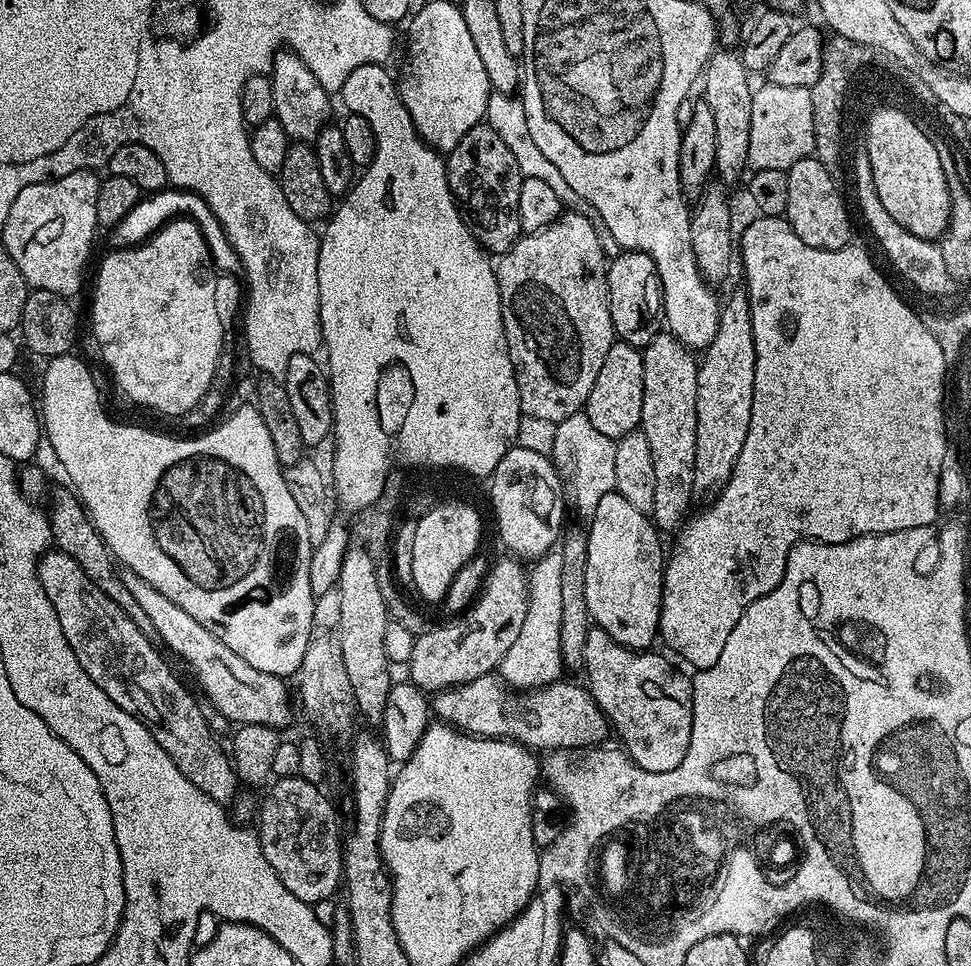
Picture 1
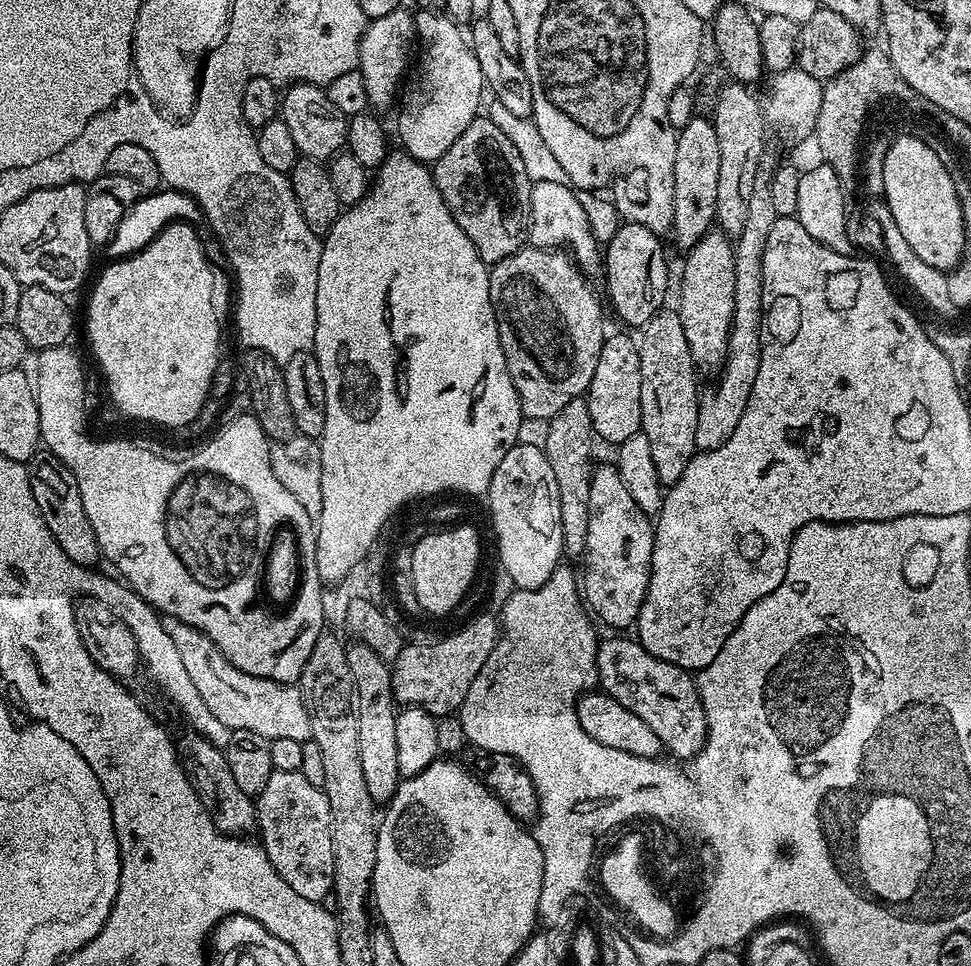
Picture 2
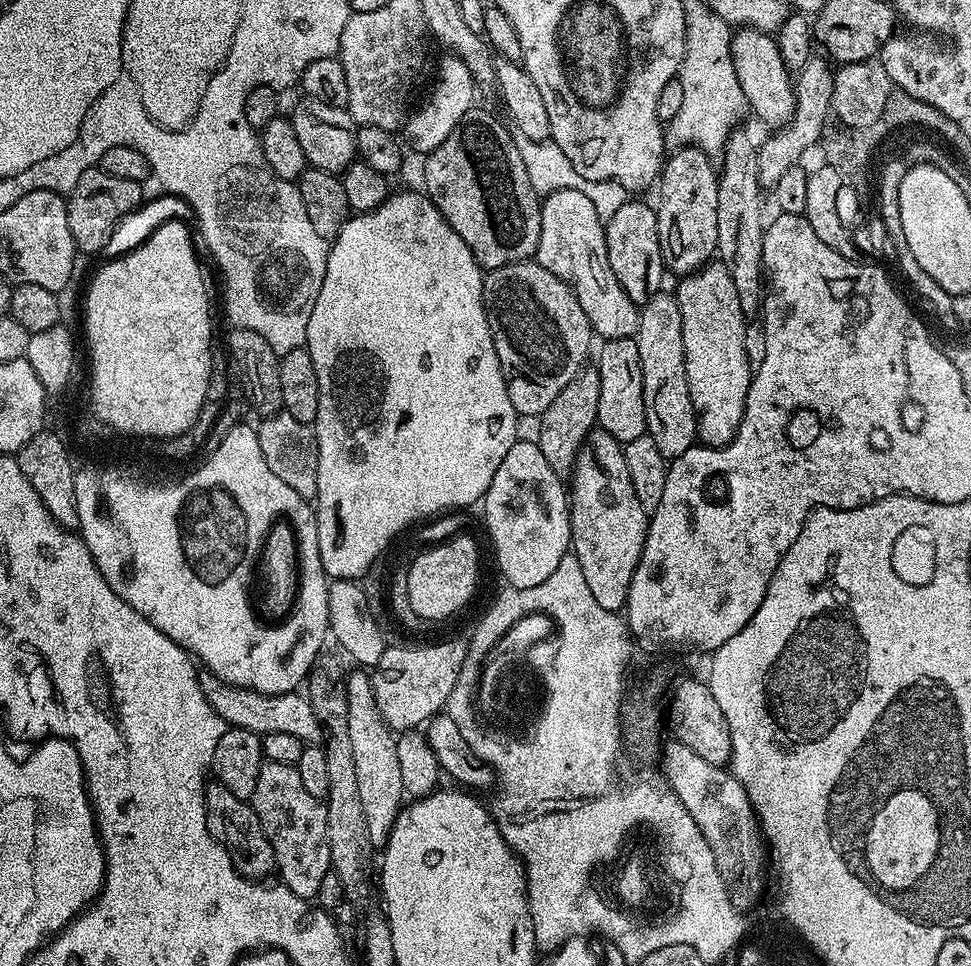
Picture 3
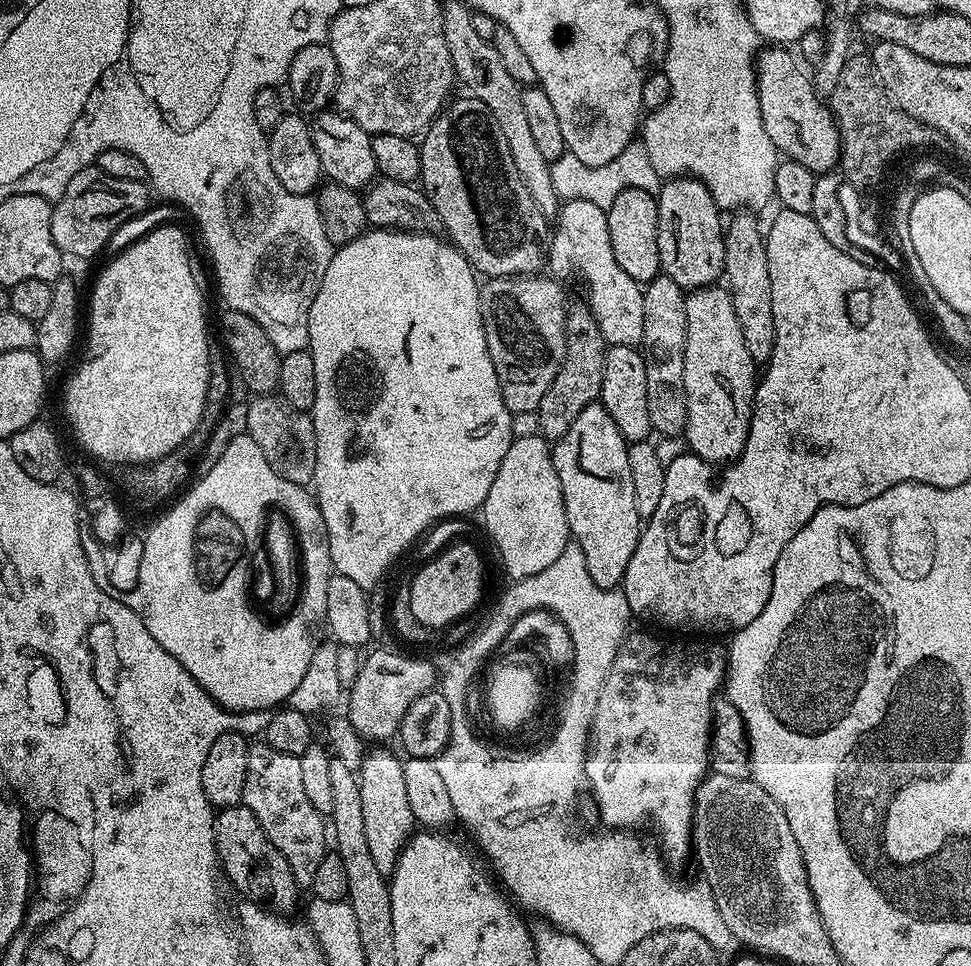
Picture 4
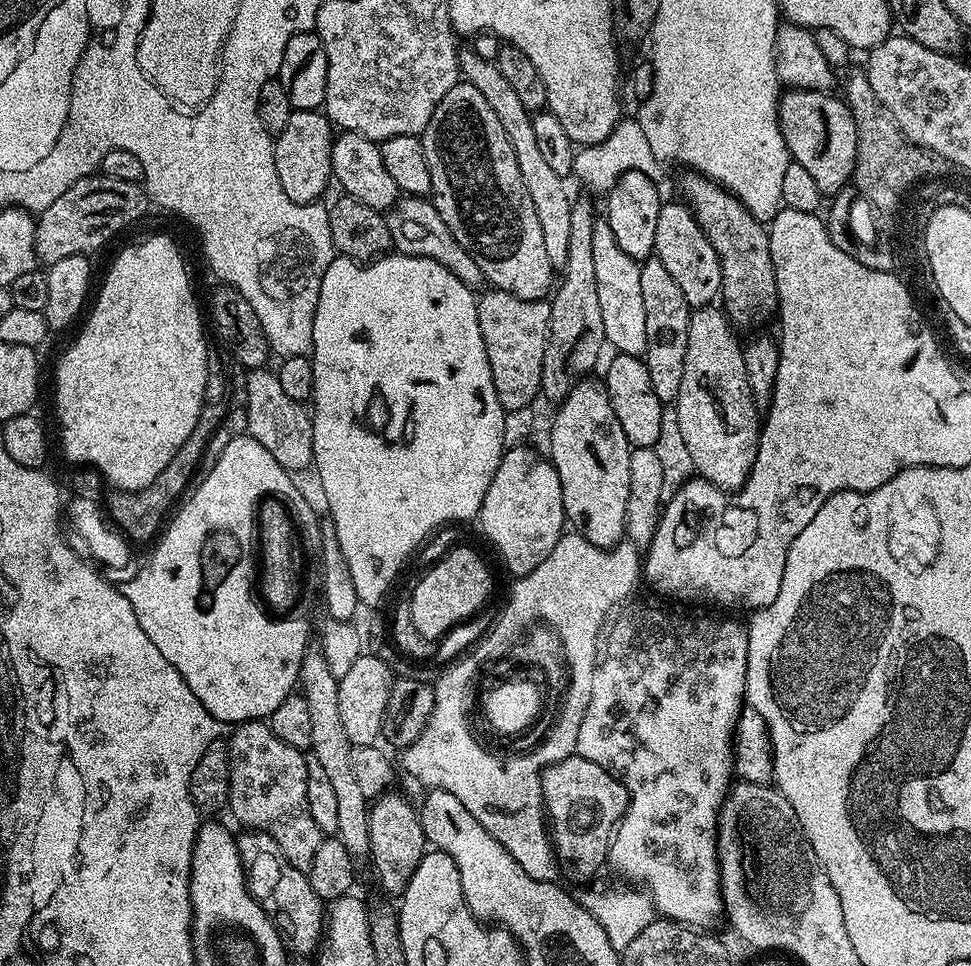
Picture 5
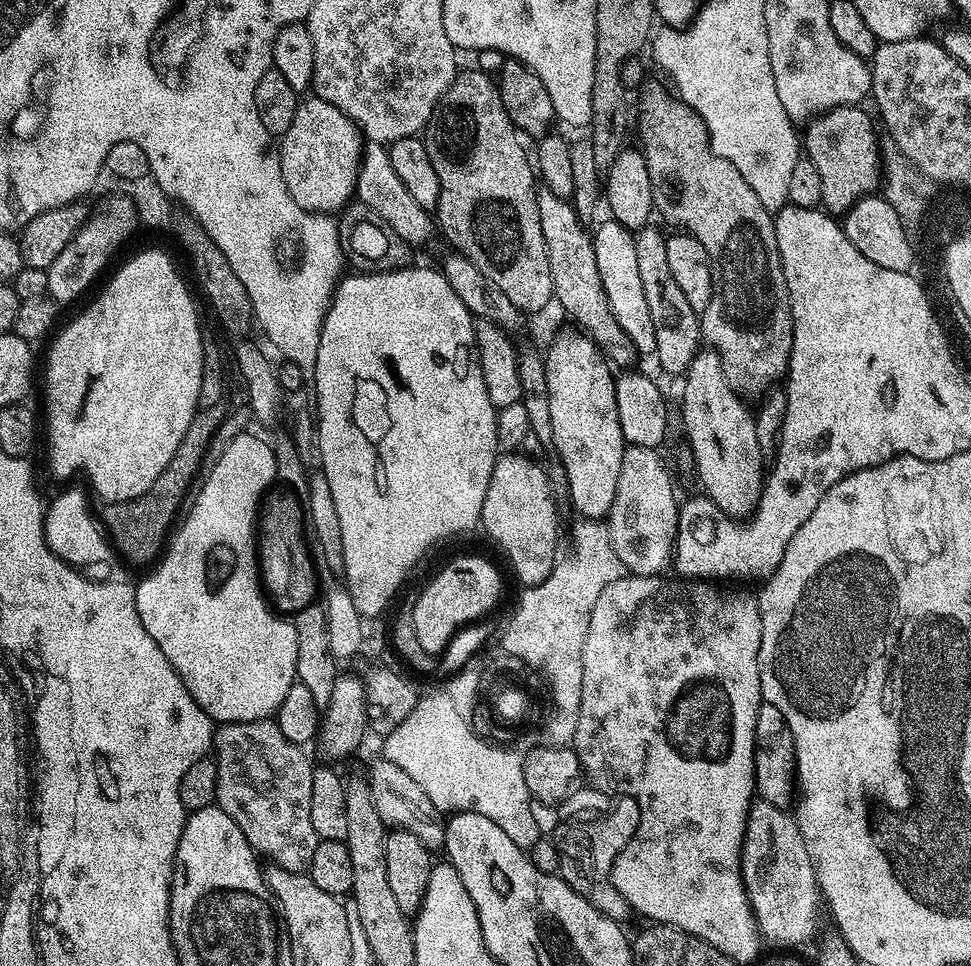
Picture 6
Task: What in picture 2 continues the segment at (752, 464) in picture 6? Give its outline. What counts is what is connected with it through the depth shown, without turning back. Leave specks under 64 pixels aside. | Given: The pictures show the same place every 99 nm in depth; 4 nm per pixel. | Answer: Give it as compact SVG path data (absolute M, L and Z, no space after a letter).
M719 230L705 234L693 248L687 249L684 260L684 273L680 276L680 305L678 311L682 318L682 330L686 330L686 342L690 346L692 362L701 373L719 373L728 357L730 326L734 318L734 250L733 241Z

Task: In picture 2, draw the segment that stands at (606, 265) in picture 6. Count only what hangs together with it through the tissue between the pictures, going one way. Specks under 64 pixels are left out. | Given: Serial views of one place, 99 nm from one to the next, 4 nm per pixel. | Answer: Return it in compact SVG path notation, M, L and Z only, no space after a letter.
M535 182L530 190L530 226L528 244L534 248L567 250L585 277L599 277L602 272L602 246L590 230L590 218L582 210L579 195L562 182Z

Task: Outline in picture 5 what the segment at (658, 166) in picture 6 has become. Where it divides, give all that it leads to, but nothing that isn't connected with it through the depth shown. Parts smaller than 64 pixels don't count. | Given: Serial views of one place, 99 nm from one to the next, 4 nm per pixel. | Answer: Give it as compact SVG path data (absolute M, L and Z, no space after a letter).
M684 174L680 180L683 203L692 209L698 226L710 238L710 246L718 254L722 266L720 296L723 311L737 329L752 328L763 320L773 319L776 312L776 279L774 262L770 258L768 228L750 214L733 192L727 192L721 184L715 184L707 176Z

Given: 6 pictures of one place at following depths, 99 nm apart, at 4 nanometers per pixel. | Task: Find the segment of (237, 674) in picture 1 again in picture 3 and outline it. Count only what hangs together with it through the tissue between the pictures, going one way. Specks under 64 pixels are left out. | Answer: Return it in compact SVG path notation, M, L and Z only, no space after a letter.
M204 670L199 673L200 688L210 702L210 706L221 716L225 725L233 728L245 728L261 734L294 734L294 738L305 742L320 742L325 739L326 729L319 717L308 703L307 695L299 691L264 696L249 688L239 688L219 680L211 672Z

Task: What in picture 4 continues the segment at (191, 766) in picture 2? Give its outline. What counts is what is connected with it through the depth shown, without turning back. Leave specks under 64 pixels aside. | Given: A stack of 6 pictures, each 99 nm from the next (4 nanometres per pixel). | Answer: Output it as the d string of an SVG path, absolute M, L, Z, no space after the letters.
M243 803L233 808L222 808L215 813L216 854L219 867L228 875L228 880L236 884L245 901L258 904L261 908L277 914L292 914L301 889L296 883L292 868L286 858L266 838L266 830L258 826L258 818Z

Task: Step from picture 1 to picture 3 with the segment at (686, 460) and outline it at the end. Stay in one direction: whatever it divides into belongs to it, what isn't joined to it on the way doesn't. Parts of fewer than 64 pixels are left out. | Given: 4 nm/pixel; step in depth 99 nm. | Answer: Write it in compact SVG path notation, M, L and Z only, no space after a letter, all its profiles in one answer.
M661 290L657 296L650 298L640 308L640 321L634 337L638 346L638 358L642 362L642 398L646 402L647 435L654 438L654 446L665 458L675 458L686 454L697 443L696 411L690 402L690 386L686 378L686 362L682 346L682 310L675 295Z

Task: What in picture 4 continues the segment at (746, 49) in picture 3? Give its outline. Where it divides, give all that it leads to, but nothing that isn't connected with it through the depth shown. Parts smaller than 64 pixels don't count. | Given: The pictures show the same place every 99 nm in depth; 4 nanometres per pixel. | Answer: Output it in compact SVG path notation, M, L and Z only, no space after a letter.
M768 46L757 55L756 79L760 89L762 126L766 126L766 134L770 134L770 142L774 142L781 157L802 162L802 166L817 174L827 174L840 163L840 131L836 128L836 119L832 116L831 107L812 87L809 73L807 71L804 73L805 69L798 63L797 57L793 53L792 57L788 52L791 51L784 46Z

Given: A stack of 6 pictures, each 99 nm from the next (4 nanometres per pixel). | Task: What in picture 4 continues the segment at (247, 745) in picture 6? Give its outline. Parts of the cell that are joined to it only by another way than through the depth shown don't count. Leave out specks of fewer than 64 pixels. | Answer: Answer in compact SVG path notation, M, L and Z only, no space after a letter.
M263 742L253 743L248 750L246 786L242 803L252 811L254 818L258 818L258 826L266 830L266 838L270 838L270 842L286 858L297 885L310 886L314 882L314 874L317 873L318 866L321 865L324 856L330 852L330 832L326 827L325 817L318 810L314 810L310 798L306 798L302 786L300 758L282 754Z

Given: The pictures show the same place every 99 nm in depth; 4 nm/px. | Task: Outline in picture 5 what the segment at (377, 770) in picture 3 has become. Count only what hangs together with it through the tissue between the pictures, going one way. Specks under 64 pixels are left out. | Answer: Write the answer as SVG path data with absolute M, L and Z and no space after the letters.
M393 790L371 801L368 809L368 825L370 826L370 846L368 856L372 860L372 868L376 871L376 880L384 892L393 898L403 896L418 862L422 862L426 851L424 827L420 821L419 811L404 796Z

